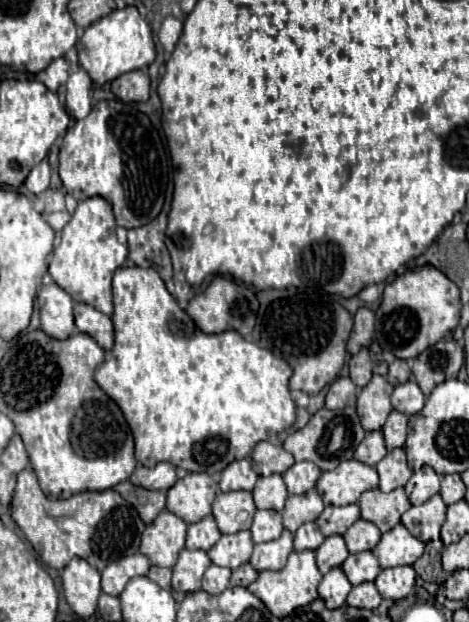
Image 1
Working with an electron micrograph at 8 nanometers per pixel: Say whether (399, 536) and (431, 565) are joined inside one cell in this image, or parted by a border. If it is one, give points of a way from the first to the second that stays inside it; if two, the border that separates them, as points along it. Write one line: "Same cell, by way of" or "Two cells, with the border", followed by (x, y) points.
Two cells, with the border (413, 565), (425, 553), (426, 543)

